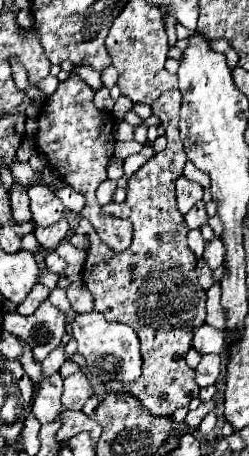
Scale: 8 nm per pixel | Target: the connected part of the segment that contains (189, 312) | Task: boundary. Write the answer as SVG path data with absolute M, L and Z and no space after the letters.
M168 90L154 104L152 112L160 118L166 130L168 146L164 152L154 154L126 186L126 200L122 204L102 206L102 214L124 218L132 222L132 244L124 252L112 252L96 234L92 224L80 220L76 234L84 234L90 240L88 258L82 270L82 278L100 314L110 322L128 324L140 338L142 352L142 376L132 384L108 384L110 392L128 392L140 400L140 404L154 416L172 416L176 408L188 406L198 396L198 384L194 382L194 370L184 362L186 352L192 348L194 328L204 324L206 316L206 292L200 288L194 268L196 256L186 244L188 228L184 216L176 208L174 182L182 176L182 168L188 162L184 146L178 134L178 106L180 92Z

